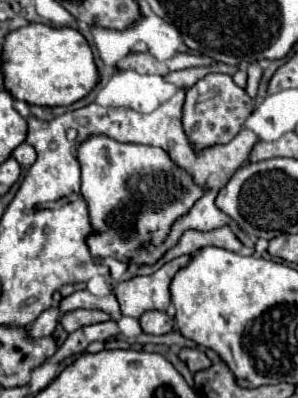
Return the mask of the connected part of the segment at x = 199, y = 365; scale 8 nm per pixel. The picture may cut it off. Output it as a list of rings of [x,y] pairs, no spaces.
[[[183,348],[179,352],[179,358],[189,366],[191,372],[199,372],[199,370],[205,370],[211,366],[211,360],[207,358],[207,354],[201,352],[199,348]]]

